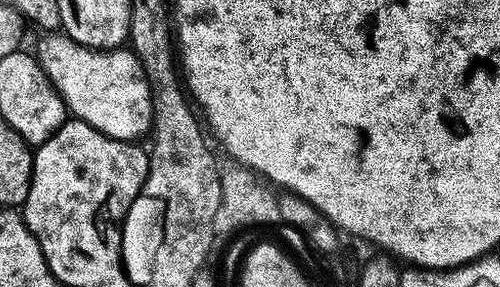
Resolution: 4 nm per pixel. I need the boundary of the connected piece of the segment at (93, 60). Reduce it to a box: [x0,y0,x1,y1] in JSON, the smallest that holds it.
[34,29,152,141]

